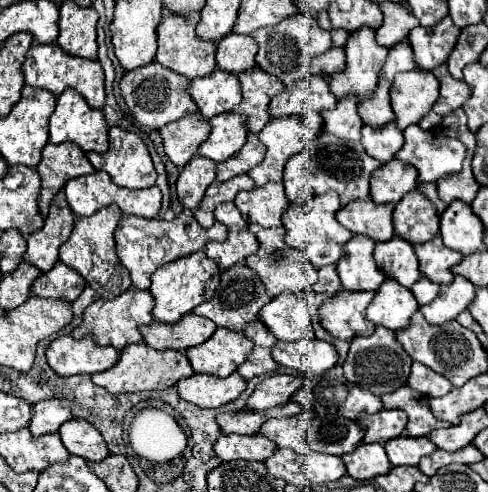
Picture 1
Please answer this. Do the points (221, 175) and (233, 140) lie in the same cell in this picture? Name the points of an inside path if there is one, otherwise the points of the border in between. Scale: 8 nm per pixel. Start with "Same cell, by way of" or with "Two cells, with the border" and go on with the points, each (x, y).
Two cells, with the border (216, 163), (221, 163), (227, 161), (228, 159), (231, 159), (244, 146), (244, 143), (246, 142), (248, 133), (250, 131)

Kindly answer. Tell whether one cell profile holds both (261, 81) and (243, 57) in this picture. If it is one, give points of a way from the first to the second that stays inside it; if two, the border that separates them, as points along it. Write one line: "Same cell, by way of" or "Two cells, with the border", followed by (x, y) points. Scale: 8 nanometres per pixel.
Two cells, with the border (237, 76), (240, 73), (243, 73), (244, 71), (249, 71), (250, 69), (255, 68), (257, 64)

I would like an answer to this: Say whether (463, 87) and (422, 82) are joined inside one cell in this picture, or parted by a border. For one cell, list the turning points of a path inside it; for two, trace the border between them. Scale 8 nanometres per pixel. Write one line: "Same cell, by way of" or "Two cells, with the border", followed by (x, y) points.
Two cells, with the border (431, 110), (433, 104), (436, 102), (436, 99), (438, 99), (439, 97), (439, 81), (436, 79), (436, 76), (433, 72)

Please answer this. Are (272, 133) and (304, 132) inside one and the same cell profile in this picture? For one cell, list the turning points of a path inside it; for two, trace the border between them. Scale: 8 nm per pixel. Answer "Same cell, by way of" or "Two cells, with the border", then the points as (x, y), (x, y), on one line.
Same cell, by way of (287, 130)

